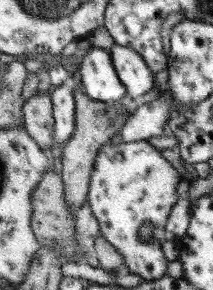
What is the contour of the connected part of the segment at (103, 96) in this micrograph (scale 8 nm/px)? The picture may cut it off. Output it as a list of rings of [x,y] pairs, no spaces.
[[[93,48],[81,54],[81,82],[91,99],[108,104],[129,102],[127,89],[117,73],[112,53],[105,48]]]

